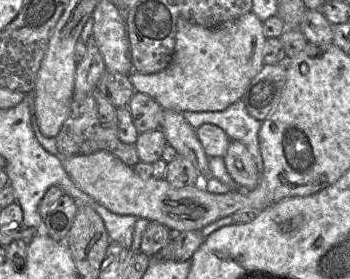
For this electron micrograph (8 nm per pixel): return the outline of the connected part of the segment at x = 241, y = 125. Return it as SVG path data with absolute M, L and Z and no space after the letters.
M243 99L235 102L228 109L222 112L182 112L182 115L189 125L195 130L203 124L212 124L221 128L228 135L230 140L243 143L255 160L260 182L260 176L263 177L264 173L264 161L259 143L259 131L262 123L259 123L249 115Z

